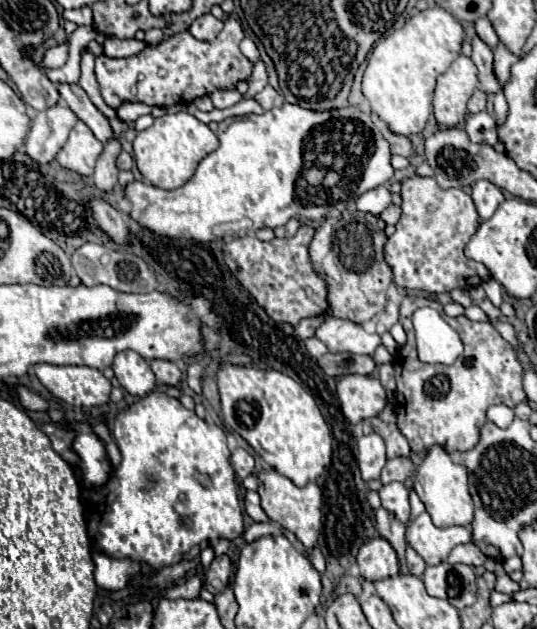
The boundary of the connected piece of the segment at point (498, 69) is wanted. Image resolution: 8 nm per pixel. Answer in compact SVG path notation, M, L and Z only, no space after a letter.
M499 43L495 49L493 49L493 55L495 55L495 61L493 61L493 67L495 67L495 77L499 79L501 87L507 83L507 79L511 77L511 65L517 63L521 57L517 55L511 55L511 51L507 51L507 47L503 43Z

